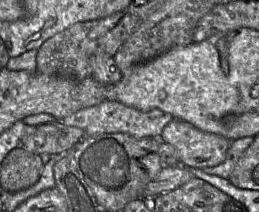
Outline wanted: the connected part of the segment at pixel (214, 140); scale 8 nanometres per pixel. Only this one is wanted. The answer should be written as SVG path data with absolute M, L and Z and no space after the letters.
M177 118L164 127L160 141L175 147L179 165L201 169L222 163L231 145L224 136L202 131Z

